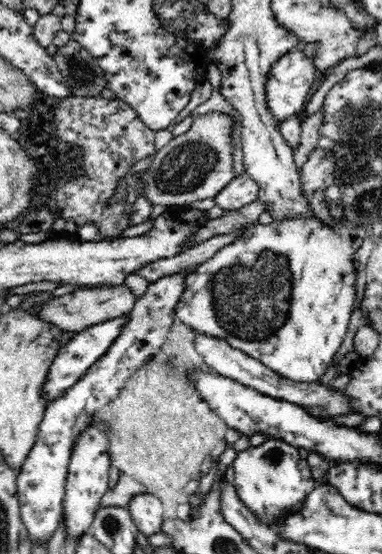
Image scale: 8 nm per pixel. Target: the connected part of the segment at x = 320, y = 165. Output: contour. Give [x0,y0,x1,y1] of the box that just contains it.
[300,147,336,197]

